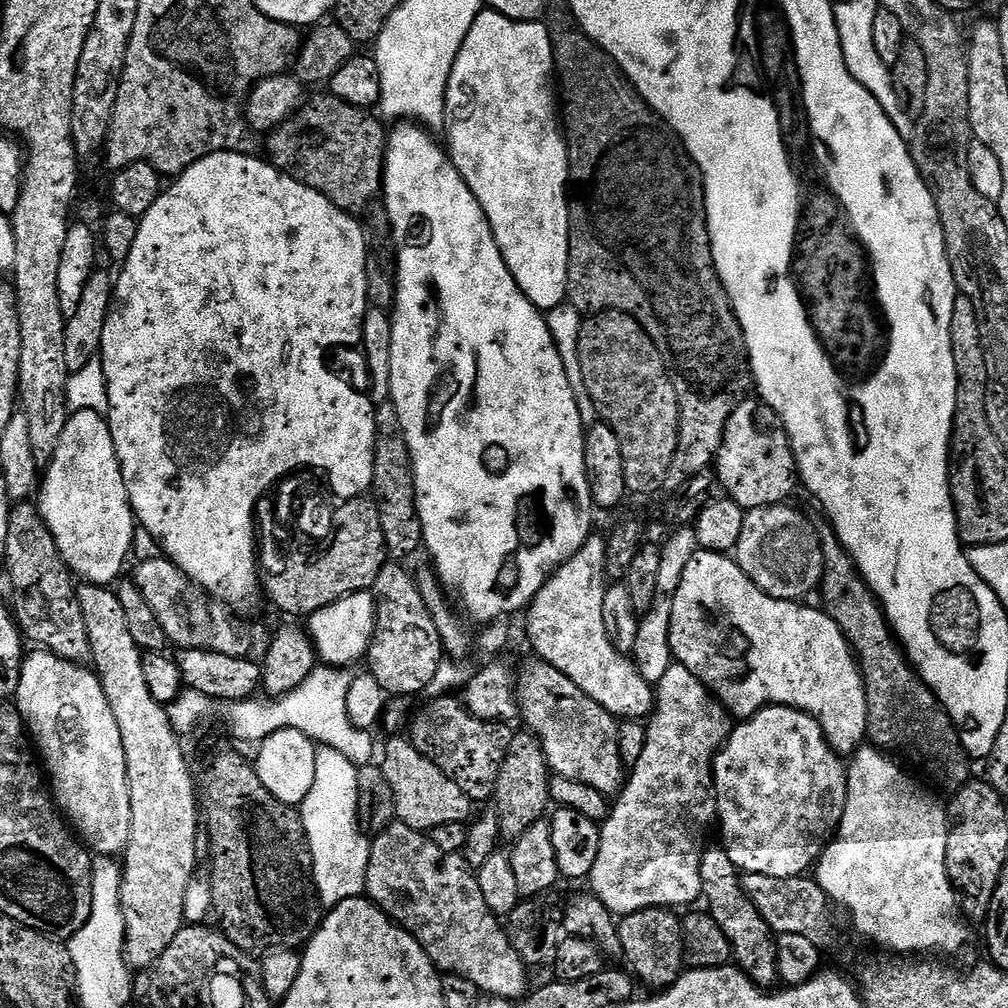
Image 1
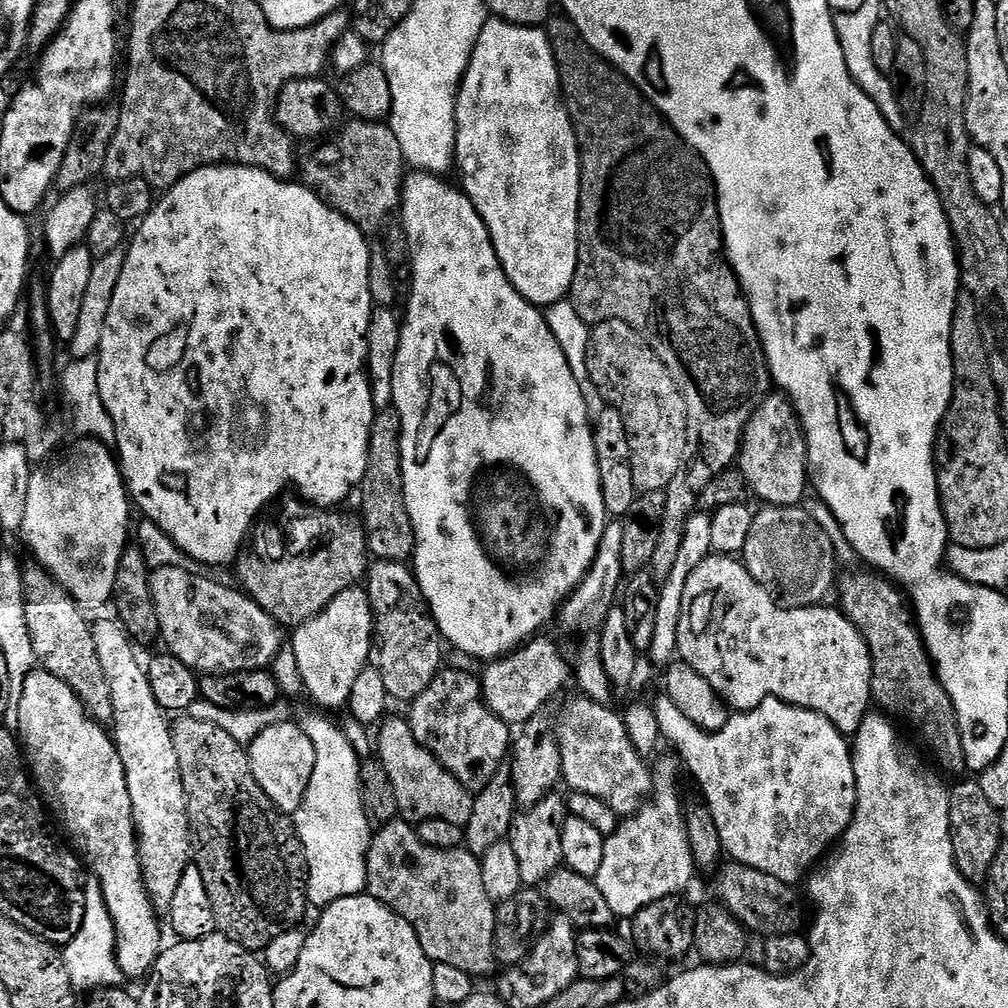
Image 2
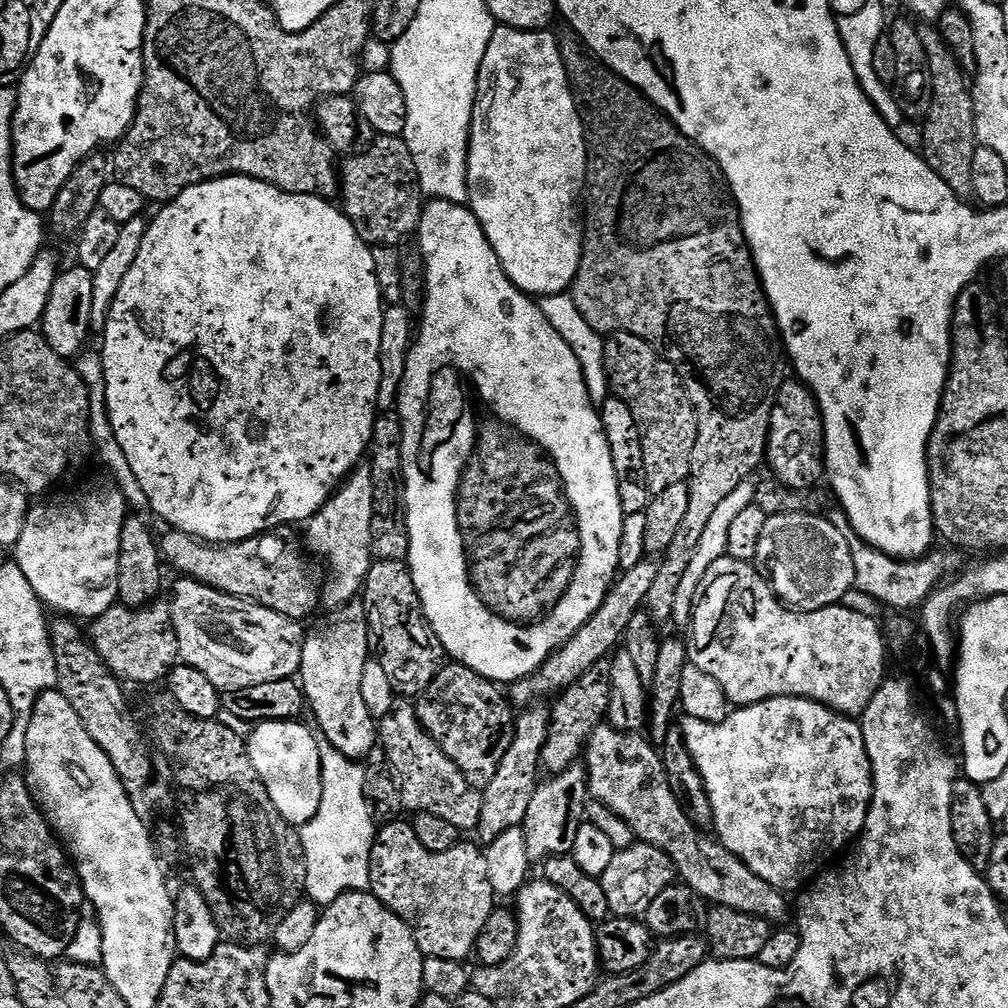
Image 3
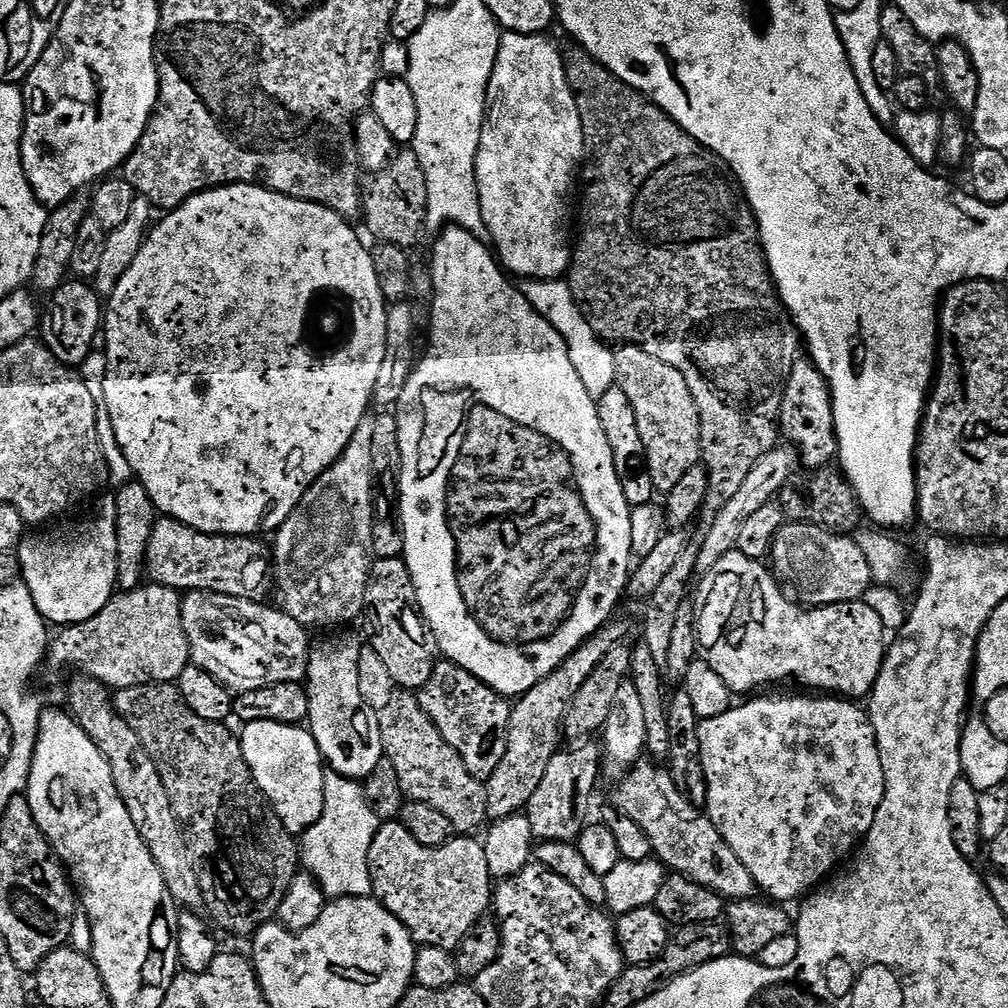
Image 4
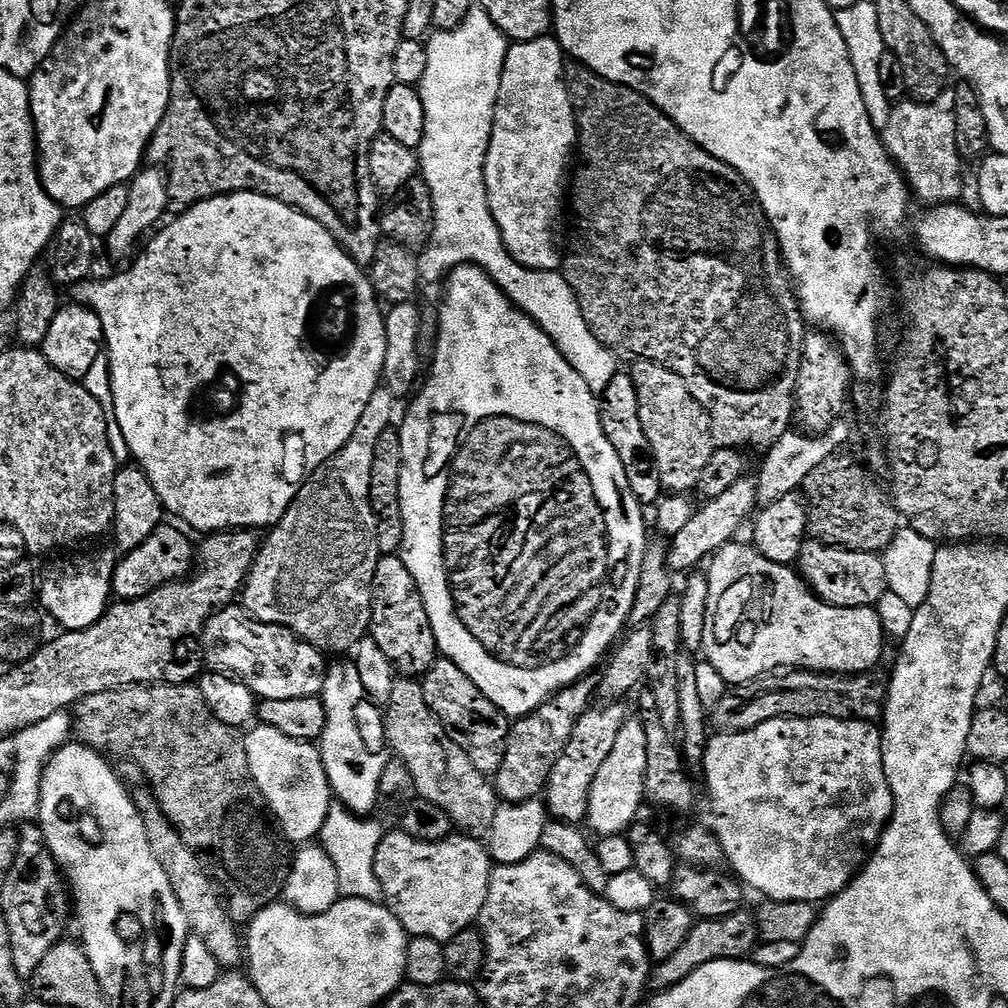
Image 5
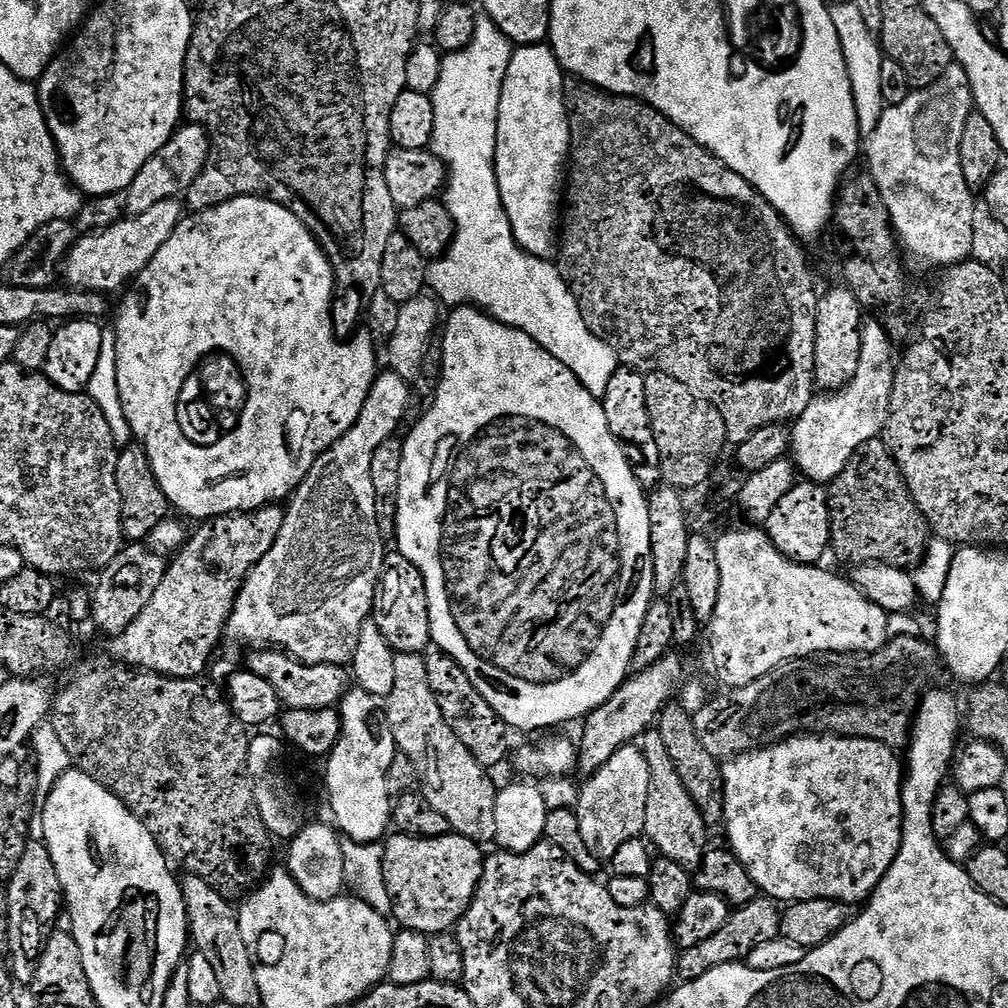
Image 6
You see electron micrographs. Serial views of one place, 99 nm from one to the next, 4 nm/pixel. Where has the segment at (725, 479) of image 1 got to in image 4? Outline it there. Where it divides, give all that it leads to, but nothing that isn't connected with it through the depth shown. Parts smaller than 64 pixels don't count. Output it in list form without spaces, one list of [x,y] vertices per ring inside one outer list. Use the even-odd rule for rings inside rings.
[[[798,358],[794,362],[794,370],[784,387],[780,431],[783,439],[794,449],[799,463],[805,464],[805,469],[827,468],[837,459],[832,391],[828,389],[827,378],[816,369],[811,359]]]

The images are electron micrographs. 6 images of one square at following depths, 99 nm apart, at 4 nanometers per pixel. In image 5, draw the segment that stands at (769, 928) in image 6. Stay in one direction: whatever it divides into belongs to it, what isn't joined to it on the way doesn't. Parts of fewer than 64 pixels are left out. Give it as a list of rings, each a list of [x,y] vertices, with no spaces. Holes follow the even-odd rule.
[[[741,910],[726,918],[714,918],[713,920],[697,919],[693,923],[690,934],[686,934],[686,942],[682,942],[682,946],[678,946],[678,950],[675,954],[670,954],[670,958],[659,961],[653,967],[650,977],[651,991],[653,993],[668,992],[686,978],[690,978],[694,970],[710,962],[742,960],[751,957],[757,944],[756,918],[751,911]]]

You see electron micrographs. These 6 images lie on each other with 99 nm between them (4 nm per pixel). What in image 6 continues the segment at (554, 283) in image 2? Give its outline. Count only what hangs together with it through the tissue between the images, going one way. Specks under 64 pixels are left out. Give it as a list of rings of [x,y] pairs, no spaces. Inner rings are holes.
[[[547,43],[525,44],[517,47],[510,58],[510,66],[506,66],[506,78],[502,82],[502,98],[498,102],[498,138],[496,139],[496,177],[498,178],[498,194],[502,198],[502,206],[506,210],[506,218],[510,218],[510,226],[514,230],[514,238],[522,250],[539,260],[555,261],[560,254],[560,238],[562,235],[562,185],[566,180],[566,165],[570,160],[572,139],[568,125],[568,111],[564,105],[564,81],[566,73],[561,68],[556,53]]]

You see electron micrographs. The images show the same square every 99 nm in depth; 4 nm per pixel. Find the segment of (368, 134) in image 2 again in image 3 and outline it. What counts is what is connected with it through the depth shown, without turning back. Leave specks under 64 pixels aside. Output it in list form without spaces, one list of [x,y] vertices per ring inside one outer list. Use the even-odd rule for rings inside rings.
[[[376,136],[357,156],[352,156],[339,169],[340,192],[344,196],[342,211],[352,219],[354,230],[370,246],[399,245],[399,240],[407,236],[415,237],[420,226],[420,216],[424,212],[426,197],[420,189],[418,170],[414,166],[414,154],[410,154],[410,146],[399,136]]]

